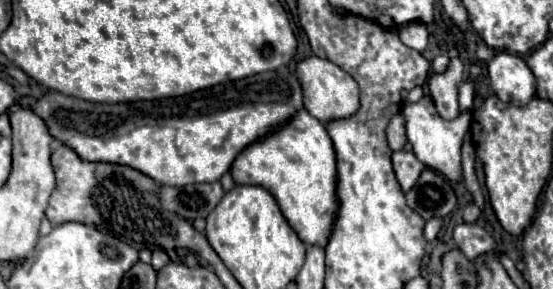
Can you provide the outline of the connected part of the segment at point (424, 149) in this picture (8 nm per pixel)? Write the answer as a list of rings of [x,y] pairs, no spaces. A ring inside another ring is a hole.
[[[424,96],[416,104],[404,104],[402,114],[406,118],[406,134],[408,142],[414,146],[416,158],[428,168],[440,172],[450,182],[462,182],[462,136],[470,126],[470,112],[460,114],[454,120],[444,120],[438,116],[436,106],[430,96]]]

